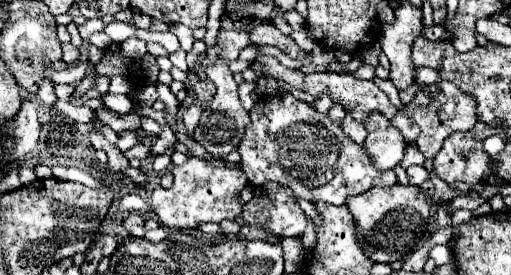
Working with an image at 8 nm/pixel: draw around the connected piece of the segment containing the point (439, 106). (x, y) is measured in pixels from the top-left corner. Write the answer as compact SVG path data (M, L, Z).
M440 80L436 84L430 84L428 90L434 94L434 104L430 108L418 108L418 110L410 112L408 116L412 116L412 120L422 130L416 140L416 146L420 148L420 152L426 158L434 158L438 154L438 150L442 148L442 142L446 136L450 136L452 132L458 132L458 130L470 130L478 120L476 120L476 100L472 100L472 96L464 96L464 92L460 92L460 88L456 88L456 84Z

